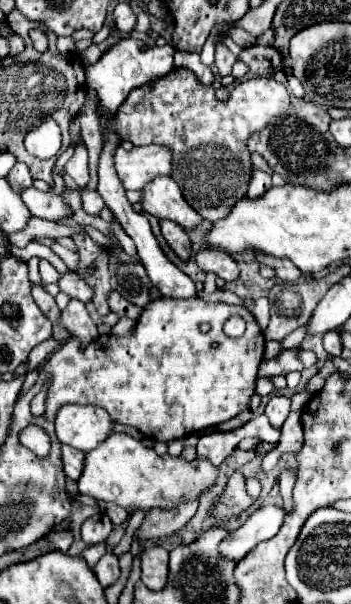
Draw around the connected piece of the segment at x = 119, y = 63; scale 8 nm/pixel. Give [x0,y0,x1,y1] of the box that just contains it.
[86,38,174,114]

